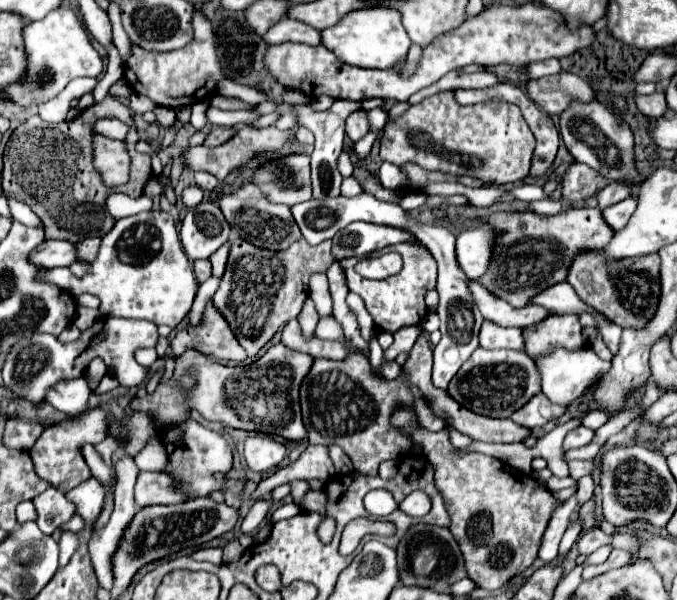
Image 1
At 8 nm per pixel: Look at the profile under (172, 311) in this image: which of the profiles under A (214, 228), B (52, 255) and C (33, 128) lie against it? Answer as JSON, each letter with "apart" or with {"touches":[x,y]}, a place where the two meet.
{"A":{"touches":[182,247]},"B":{"touches":[58,267]},"C":{"touches":[110,229]}}

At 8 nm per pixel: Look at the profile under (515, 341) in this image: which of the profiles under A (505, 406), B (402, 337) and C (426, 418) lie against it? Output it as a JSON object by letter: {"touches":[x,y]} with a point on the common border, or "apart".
{"A":{"touches":[500,348]},"B":"apart","C":"apart"}

